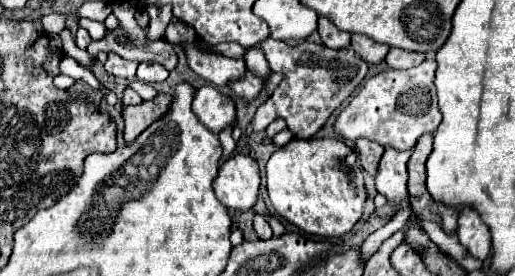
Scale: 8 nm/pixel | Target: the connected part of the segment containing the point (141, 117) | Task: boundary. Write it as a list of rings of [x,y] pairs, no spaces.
[[[158,94],[154,100],[144,100],[136,106],[124,106],[122,118],[124,118],[124,140],[130,144],[138,138],[140,132],[148,128],[154,120],[158,120],[170,106],[172,96],[170,94]]]

